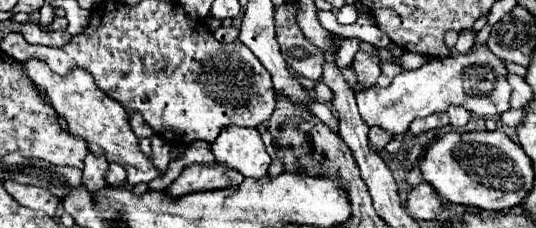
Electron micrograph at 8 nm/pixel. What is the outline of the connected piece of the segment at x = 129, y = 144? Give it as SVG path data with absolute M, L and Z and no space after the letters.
M29 59L25 63L25 69L27 69L27 75L31 77L31 81L35 81L35 85L39 85L49 95L55 111L65 117L65 121L69 125L67 131L75 137L85 139L93 155L105 157L107 161L113 161L113 163L119 163L121 167L125 167L129 185L147 183L155 177L161 177L161 171L153 165L153 159L139 149L139 139L135 137L135 133L129 125L129 115L123 109L123 105L119 105L111 97L105 97L105 93L101 93L101 89L95 85L93 75L89 71L73 69L73 73L69 73L69 77L61 77L61 75L53 73L49 69L49 65L45 65L43 61L37 61L37 59Z

